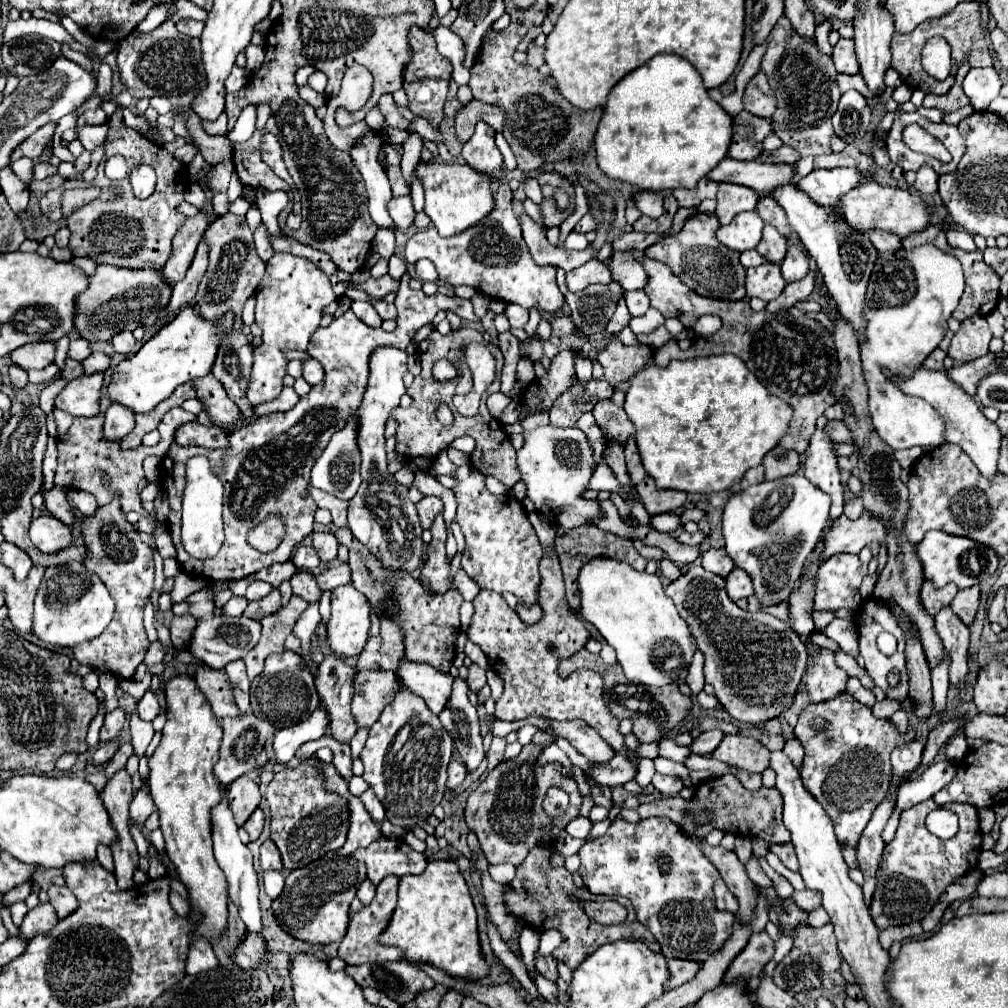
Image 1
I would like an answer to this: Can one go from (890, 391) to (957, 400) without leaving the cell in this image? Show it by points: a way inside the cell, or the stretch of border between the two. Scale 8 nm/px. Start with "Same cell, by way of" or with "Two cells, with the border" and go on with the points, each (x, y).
Two cells, with the border (895, 378), (900, 388), (908, 396), (924, 399), (928, 404), (932, 405), (932, 408), (936, 409), (937, 413), (940, 413), (945, 424), (943, 438)

